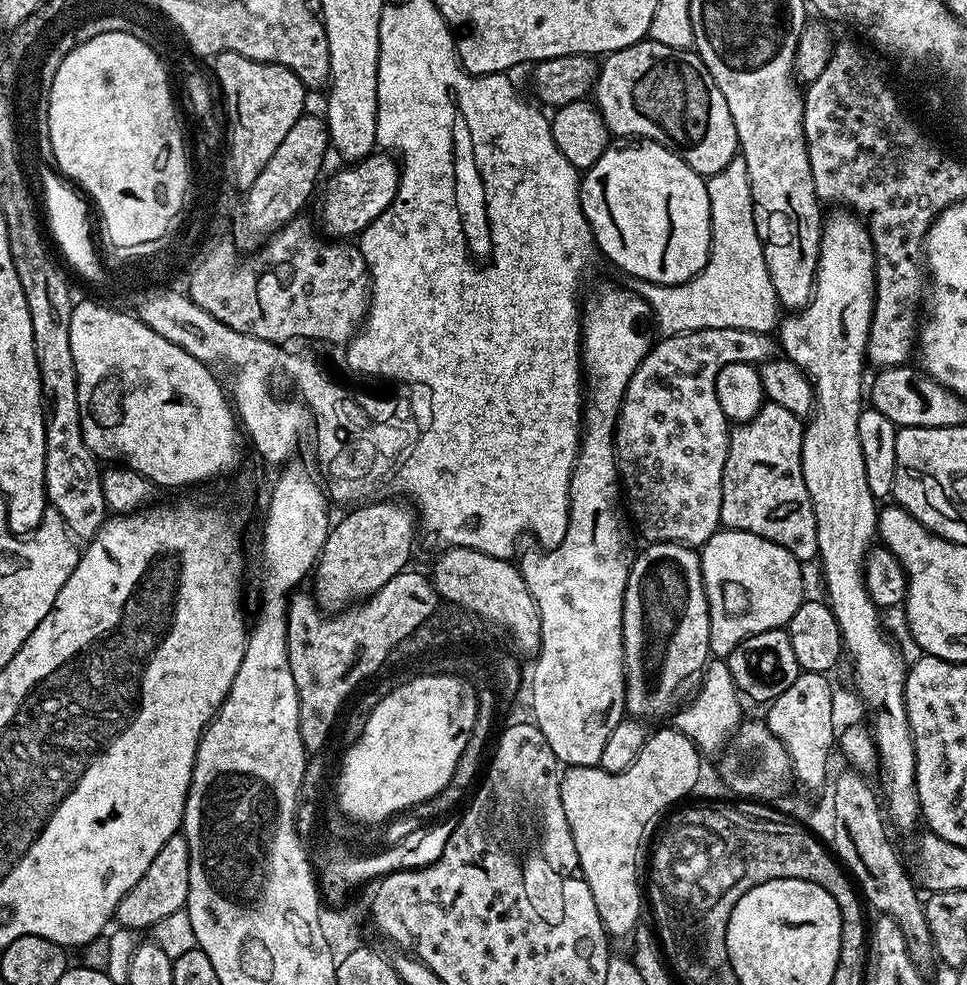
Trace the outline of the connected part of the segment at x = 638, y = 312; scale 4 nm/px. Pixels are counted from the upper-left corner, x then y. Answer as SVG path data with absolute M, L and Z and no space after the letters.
M604 284L601 288L596 288L588 296L588 301L583 301L582 304L582 327L580 329L580 350L582 353L582 372L586 377L586 403L582 408L582 435L580 438L580 447L576 453L576 465L572 471L572 477L570 478L570 502L568 503L568 529L566 530L566 538L562 538L562 542L556 548L544 550L535 550L536 552L528 552L521 560L518 560L518 567L522 575L524 575L524 581L526 586L530 590L530 594L534 598L534 602L538 606L540 611L540 625L542 626L542 634L540 635L540 650L535 657L536 669L532 672L532 716L537 728L542 730L542 734L546 738L546 742L550 742L550 750L554 750L556 759L560 761L561 765L571 766L573 768L595 768L601 763L600 760L604 756L604 751L608 748L608 739L612 736L612 731L620 724L620 719L625 719L626 709L624 706L624 627L622 626L622 614L624 613L624 591L626 590L626 582L628 581L628 569L630 567L630 555L628 556L628 528L630 532L630 524L626 519L626 508L622 503L622 481L620 478L620 466L616 462L616 419L620 413L620 403L624 401L624 395L626 394L626 386L630 382L630 378L634 374L634 370L638 370L638 366L646 358L646 354L653 346L654 335L652 336L652 328L654 332L654 313L652 308L644 301L644 297L640 295L639 291L633 290L632 292L628 288L619 288L616 284Z

